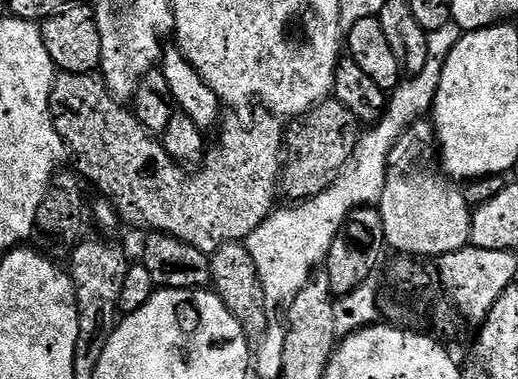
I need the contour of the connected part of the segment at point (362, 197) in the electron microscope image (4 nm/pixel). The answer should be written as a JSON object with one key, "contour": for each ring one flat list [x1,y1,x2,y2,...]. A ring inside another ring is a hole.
{"contour":[[453,22,442,25,442,29,429,31,428,60,422,73,405,78,400,86,391,92,384,115,361,134,350,161,346,161,334,185,330,185,330,189,318,193,313,199,305,199,295,205,284,205,288,207,281,206,273,210,258,229,248,234,246,246,250,257,254,257,254,265,266,293,268,333,262,340,266,358,279,360,288,328,286,320,290,305,294,305,294,297,302,293,304,286,319,268,316,266,319,263,321,266,327,260,330,245,344,226,348,214,357,207,379,204,382,189,386,185,390,153,405,129,431,112,432,103,438,93,438,81,442,81,444,62,446,57,450,57,454,45,458,45,461,34,460,27]]}

